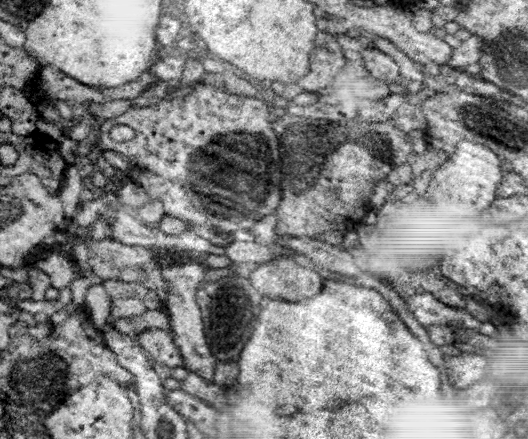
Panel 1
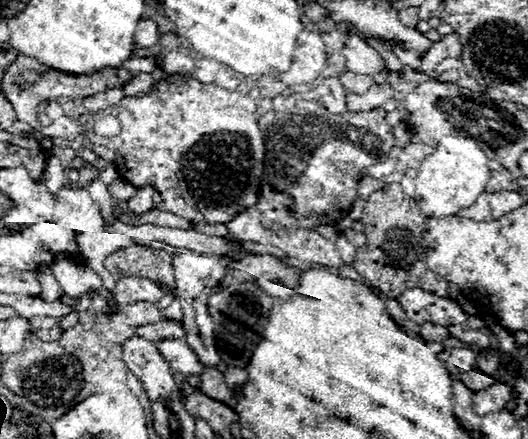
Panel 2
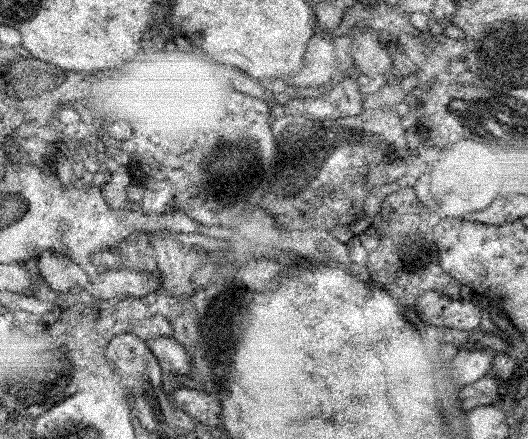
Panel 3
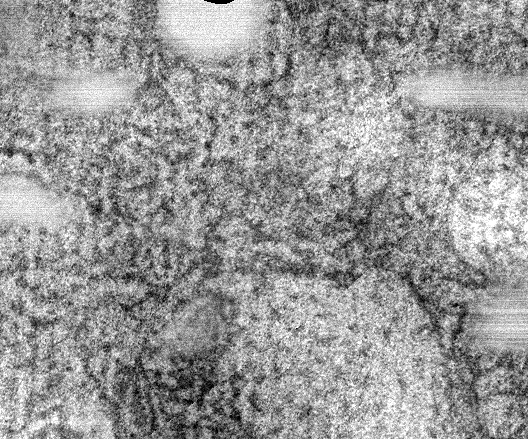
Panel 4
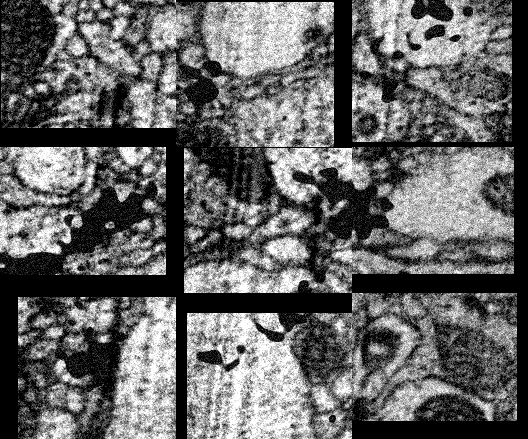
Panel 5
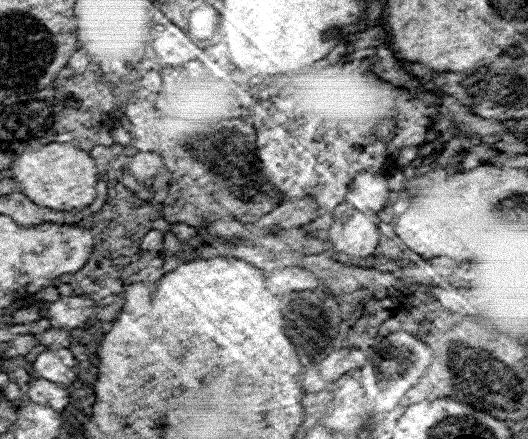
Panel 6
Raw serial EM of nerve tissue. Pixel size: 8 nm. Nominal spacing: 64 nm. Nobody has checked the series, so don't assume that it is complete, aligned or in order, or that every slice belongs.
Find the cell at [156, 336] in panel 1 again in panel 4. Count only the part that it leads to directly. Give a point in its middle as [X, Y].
[160, 368]

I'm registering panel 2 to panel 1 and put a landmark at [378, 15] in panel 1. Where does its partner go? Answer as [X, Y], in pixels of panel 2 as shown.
[364, 11]

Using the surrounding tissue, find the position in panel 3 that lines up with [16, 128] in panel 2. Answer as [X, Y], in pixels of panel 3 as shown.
[30, 132]

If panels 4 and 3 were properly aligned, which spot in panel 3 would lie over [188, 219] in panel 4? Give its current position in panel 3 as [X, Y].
[202, 208]

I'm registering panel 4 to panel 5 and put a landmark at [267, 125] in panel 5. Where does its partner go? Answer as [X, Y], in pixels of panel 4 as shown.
[228, 135]

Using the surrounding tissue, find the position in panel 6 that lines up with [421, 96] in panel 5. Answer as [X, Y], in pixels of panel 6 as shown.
[438, 101]

